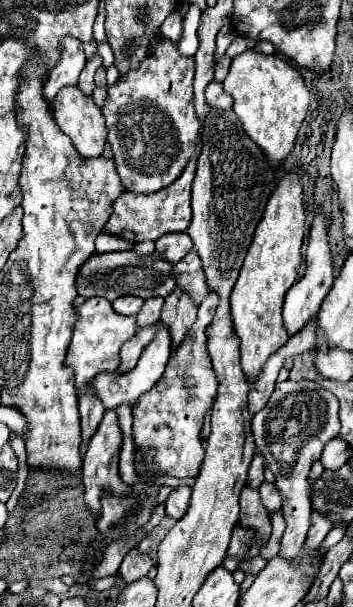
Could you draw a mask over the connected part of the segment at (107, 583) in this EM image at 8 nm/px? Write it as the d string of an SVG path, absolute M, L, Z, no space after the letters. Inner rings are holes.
M117 575L108 576L98 580L90 580L88 586L97 591L104 591L112 588L115 585Z

